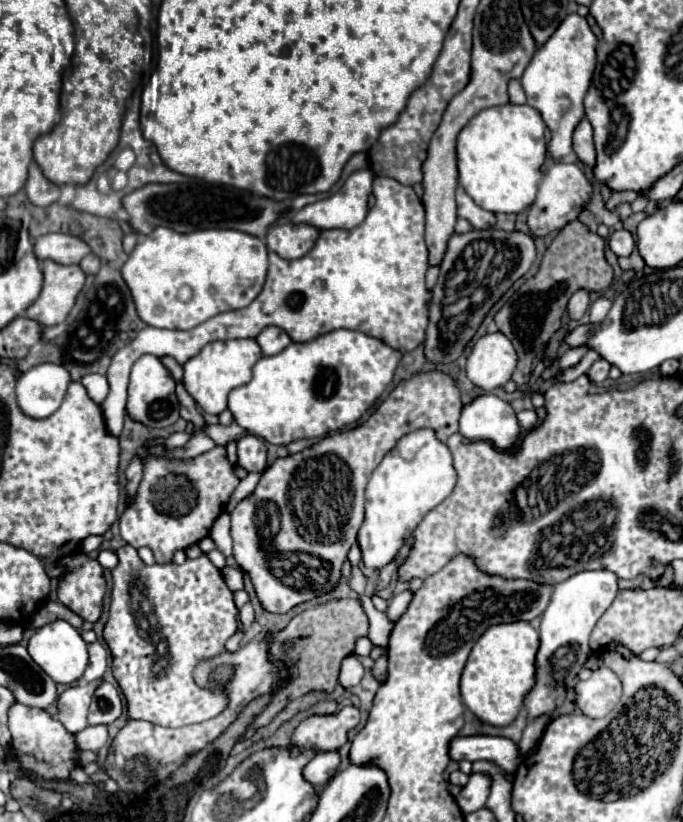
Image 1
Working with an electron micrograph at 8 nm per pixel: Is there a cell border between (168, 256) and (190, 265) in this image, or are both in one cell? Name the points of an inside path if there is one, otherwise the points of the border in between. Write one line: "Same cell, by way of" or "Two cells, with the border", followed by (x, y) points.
Same cell, by way of (179, 263)

